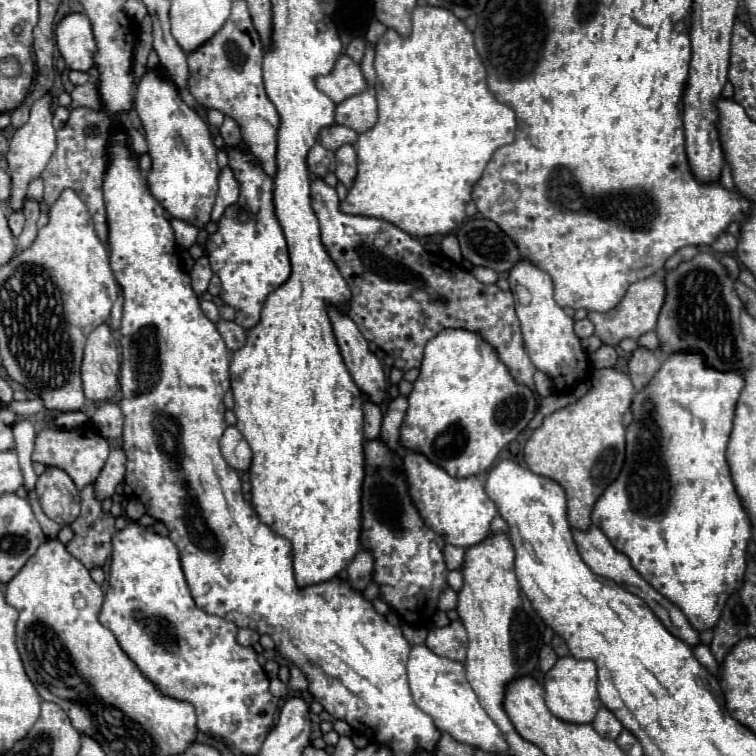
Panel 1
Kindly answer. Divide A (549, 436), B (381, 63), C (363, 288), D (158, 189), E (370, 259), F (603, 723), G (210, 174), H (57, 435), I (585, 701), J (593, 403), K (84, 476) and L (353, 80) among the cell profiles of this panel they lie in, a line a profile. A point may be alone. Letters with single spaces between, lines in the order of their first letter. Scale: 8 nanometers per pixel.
A J
B
C E
D G
F
H K
I
L

